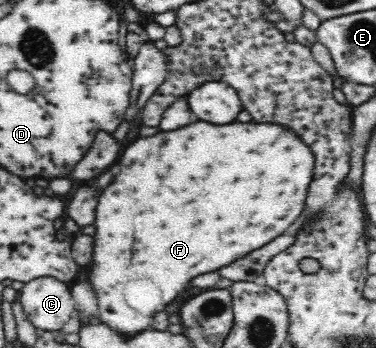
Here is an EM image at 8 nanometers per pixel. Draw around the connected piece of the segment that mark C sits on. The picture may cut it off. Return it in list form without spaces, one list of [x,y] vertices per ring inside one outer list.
[[[52,277],[35,278],[24,283],[17,300],[28,320],[45,331],[59,331],[76,310],[70,285]]]

